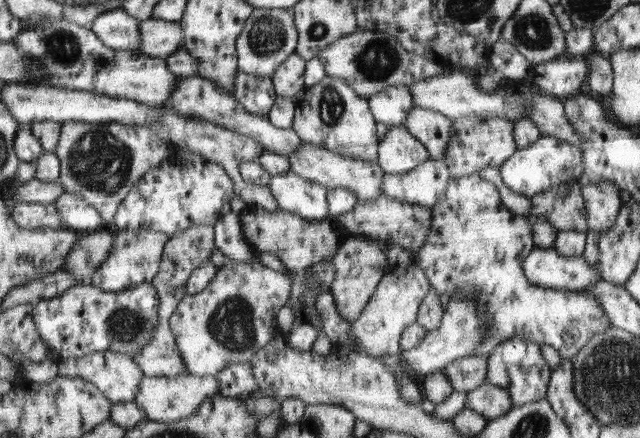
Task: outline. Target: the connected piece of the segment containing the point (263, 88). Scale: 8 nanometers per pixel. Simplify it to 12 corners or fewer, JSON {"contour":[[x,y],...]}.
{"contour":[[238,70],[234,96],[246,112],[268,116],[277,100],[270,78]]}

